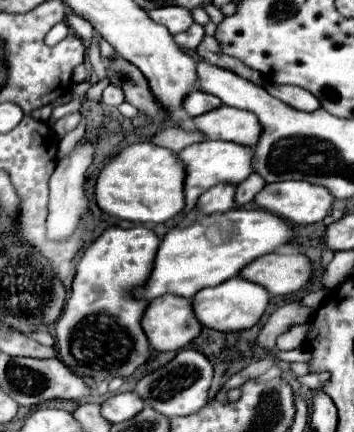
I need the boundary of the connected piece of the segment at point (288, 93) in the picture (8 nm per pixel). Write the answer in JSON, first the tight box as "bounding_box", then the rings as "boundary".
{"bounding_box":[263,80,321,112],"boundary":[[[267,80],[267,82],[263,84],[263,88],[265,88],[271,96],[279,98],[281,102],[285,102],[285,104],[297,108],[297,110],[313,112],[313,110],[317,110],[317,108],[321,106],[319,100],[317,100],[311,92],[307,92],[305,88],[299,88],[299,86],[281,86],[281,84],[275,84],[275,82],[269,82],[269,80]]]}

